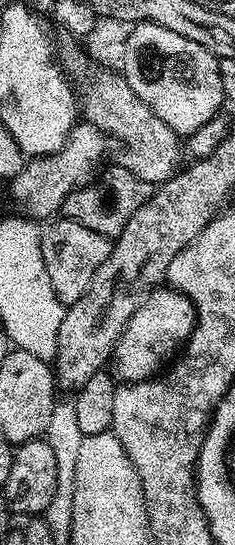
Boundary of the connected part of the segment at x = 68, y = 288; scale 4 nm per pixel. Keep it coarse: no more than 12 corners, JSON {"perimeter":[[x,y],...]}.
{"perimeter":[[60,217],[41,256],[64,307],[81,300],[113,242]]}

